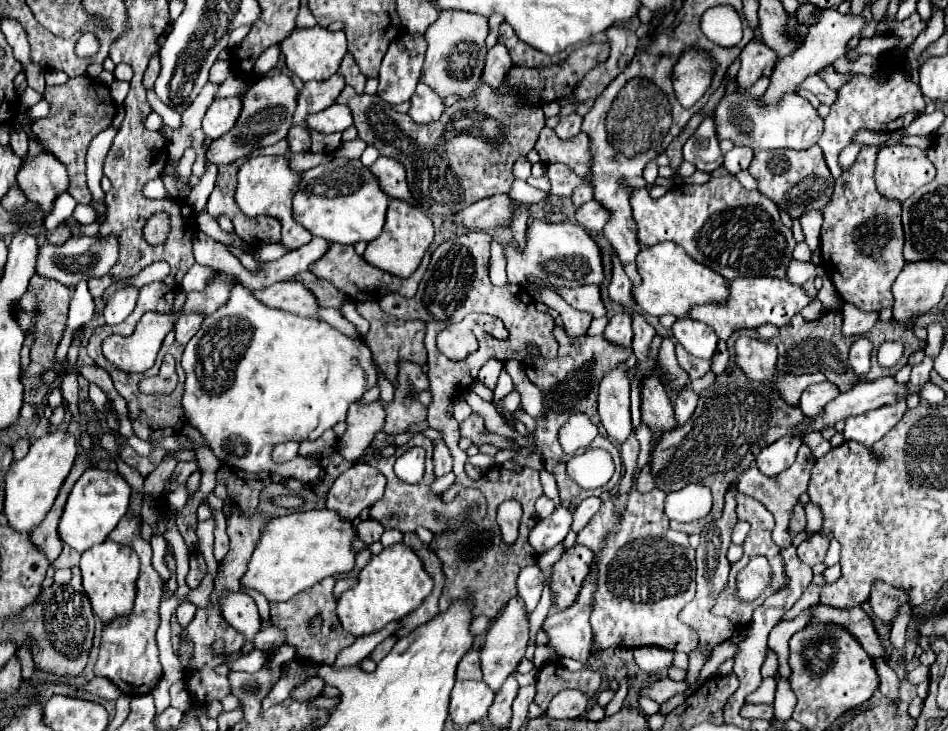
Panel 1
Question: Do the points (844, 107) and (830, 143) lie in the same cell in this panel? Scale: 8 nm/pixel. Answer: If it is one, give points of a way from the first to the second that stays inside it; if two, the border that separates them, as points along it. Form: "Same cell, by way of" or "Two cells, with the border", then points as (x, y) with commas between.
Same cell, by way of (826, 143)

